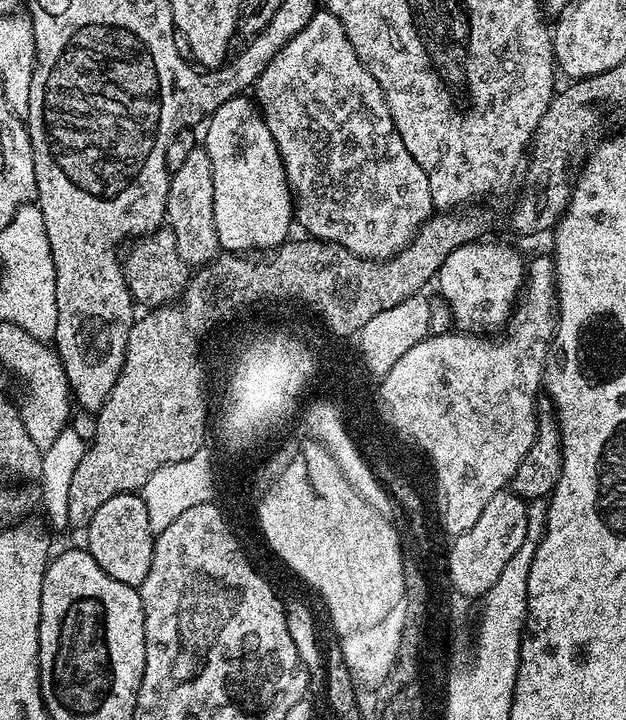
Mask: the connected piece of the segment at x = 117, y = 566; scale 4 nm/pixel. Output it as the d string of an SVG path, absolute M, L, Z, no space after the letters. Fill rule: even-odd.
M123 492L98 506L94 518L90 518L86 535L86 550L111 580L138 586L146 578L152 561L154 533L147 518L146 503L140 494Z

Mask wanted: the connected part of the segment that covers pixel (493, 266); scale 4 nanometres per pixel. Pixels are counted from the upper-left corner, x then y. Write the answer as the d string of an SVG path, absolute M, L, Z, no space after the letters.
M473 242L458 246L448 255L446 262L442 262L438 273L439 295L444 296L449 303L455 327L464 334L496 334L490 333L496 331L499 333L511 320L514 305L526 283L526 260L523 260L508 244L484 243Z

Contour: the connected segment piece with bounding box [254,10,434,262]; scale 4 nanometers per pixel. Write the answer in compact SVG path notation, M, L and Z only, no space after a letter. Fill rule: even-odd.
M317 10L314 18L310 18L307 26L298 30L298 34L294 34L294 38L290 38L290 42L286 42L286 46L282 46L280 53L272 59L270 66L266 66L266 70L262 70L262 74L256 80L255 92L255 103L258 105L260 115L263 116L274 142L278 146L284 169L288 174L288 185L295 196L295 223L299 227L301 224L308 231L305 233L311 239L329 240L330 243L342 246L356 256L361 256L363 260L375 260L377 262L391 260L397 252L407 248L412 243L416 233L420 231L420 227L427 222L429 216L433 215L434 212L430 198L428 175L422 170L422 166L418 166L418 162L414 162L414 158L410 158L410 150L406 150L406 146L394 126L394 118L390 114L388 103L378 86L378 82L374 82L368 68L360 61L360 55L354 50L350 38L346 38L346 30L342 26L342 22L338 22L338 18L334 18L332 12Z

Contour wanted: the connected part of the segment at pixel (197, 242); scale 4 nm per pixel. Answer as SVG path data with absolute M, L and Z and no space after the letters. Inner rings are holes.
M202 146L190 152L185 163L171 173L167 196L168 227L174 234L178 254L189 267L209 265L221 253L217 228L214 226L214 178L209 154Z

